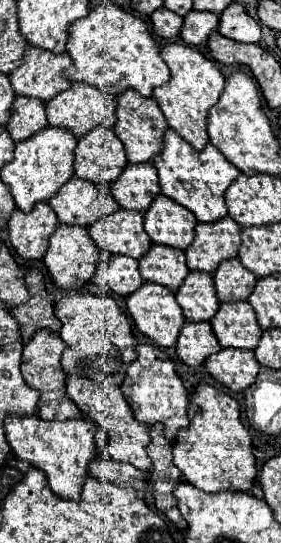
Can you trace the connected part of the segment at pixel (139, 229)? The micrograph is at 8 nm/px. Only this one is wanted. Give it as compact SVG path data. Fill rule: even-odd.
M125 208L97 220L89 228L89 234L101 250L131 256L135 260L149 252L151 246L151 240L143 230L143 214Z

